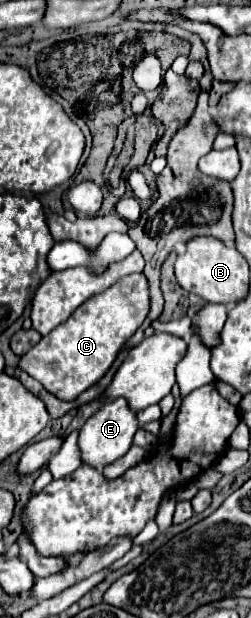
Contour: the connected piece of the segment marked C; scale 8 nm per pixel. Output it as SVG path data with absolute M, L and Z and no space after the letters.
M129 274L121 280L117 280L113 286L109 286L105 292L95 294L87 302L83 302L63 324L59 324L55 330L51 330L47 336L41 338L37 346L33 346L21 360L19 368L25 370L31 378L39 380L47 392L57 396L59 400L73 402L79 394L83 394L89 386L97 384L105 372L115 362L119 350L123 344L137 332L137 328L143 324L145 316L149 312L149 286L143 274Z

